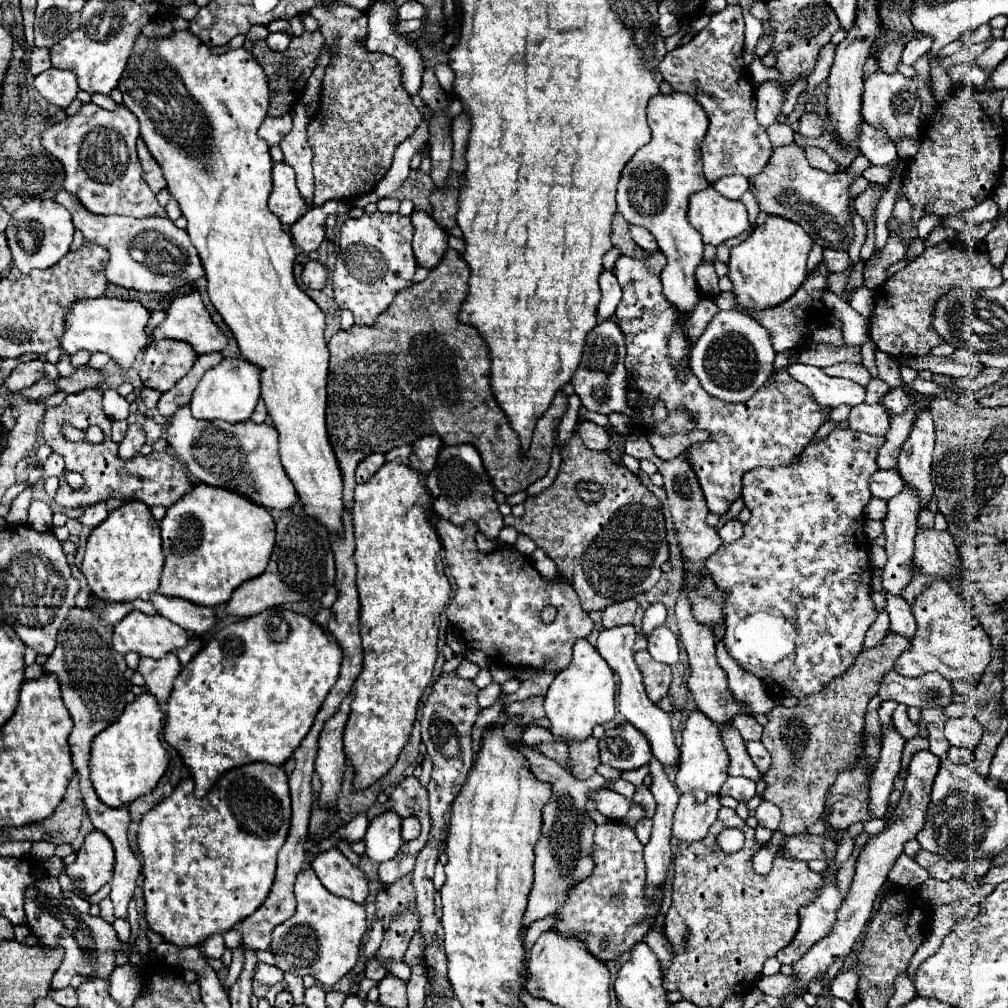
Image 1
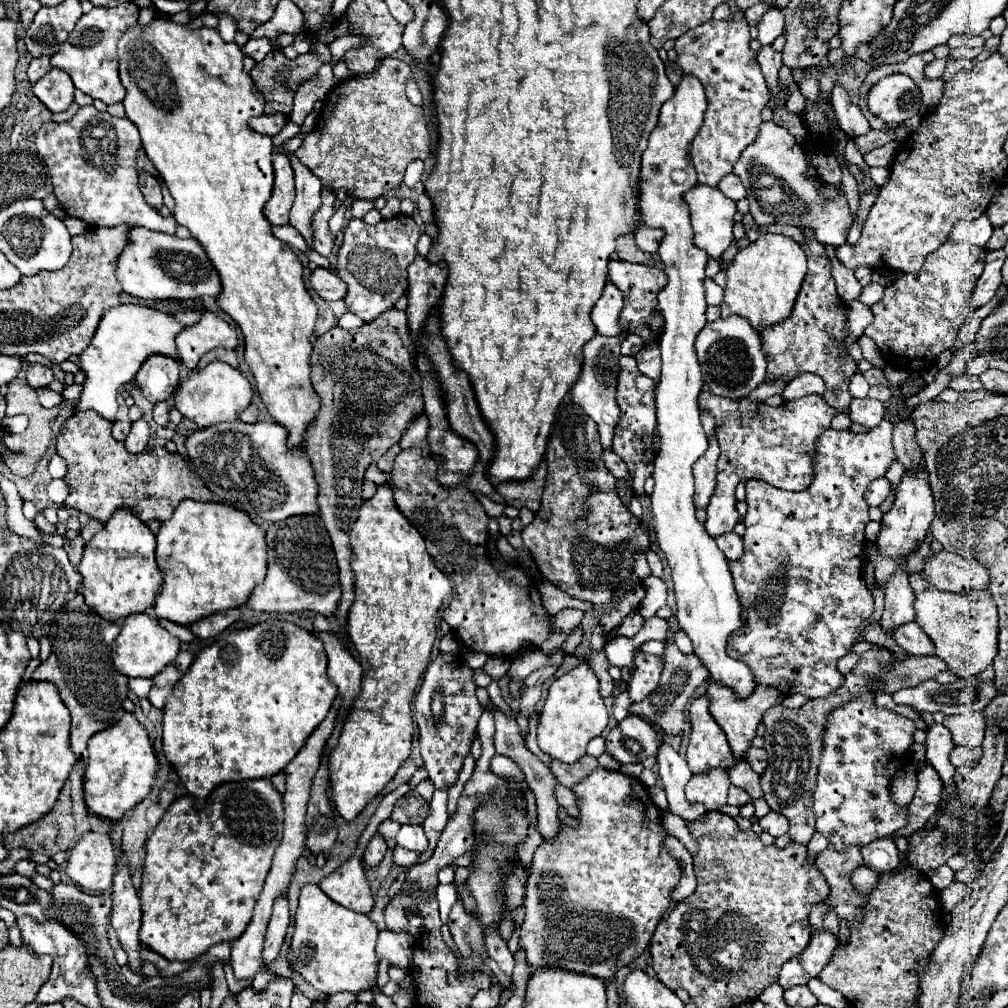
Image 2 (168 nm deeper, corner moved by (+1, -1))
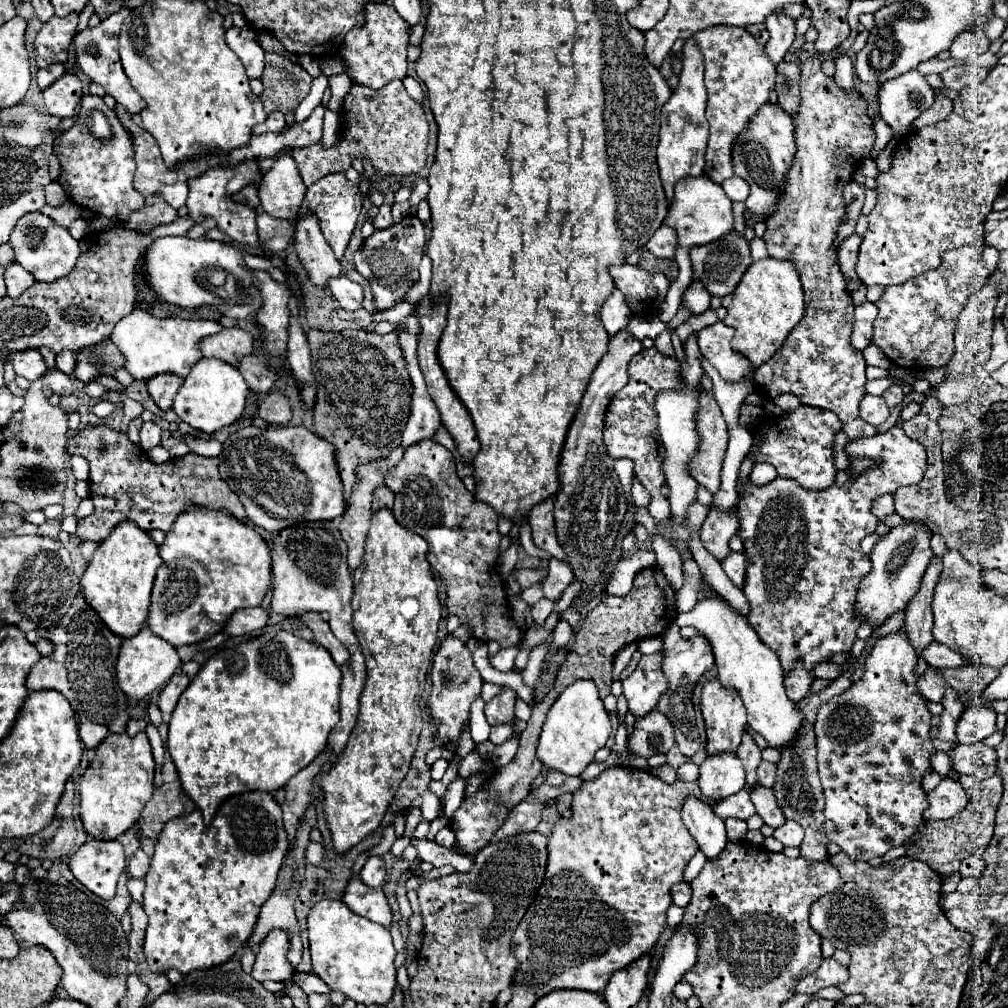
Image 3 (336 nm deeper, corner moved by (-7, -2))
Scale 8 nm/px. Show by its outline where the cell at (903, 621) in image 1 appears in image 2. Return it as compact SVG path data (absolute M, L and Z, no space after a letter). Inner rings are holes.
M908 623L896 629L894 641L908 653L908 655L934 655L934 643L922 631L918 623Z

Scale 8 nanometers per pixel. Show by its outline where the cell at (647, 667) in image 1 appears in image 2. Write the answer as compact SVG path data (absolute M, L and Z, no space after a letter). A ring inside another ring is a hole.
M638 651L634 659L634 667L636 669L632 673L632 679L628 681L628 695L634 703L638 703L656 689L656 683L660 681L662 665L660 665L660 657Z

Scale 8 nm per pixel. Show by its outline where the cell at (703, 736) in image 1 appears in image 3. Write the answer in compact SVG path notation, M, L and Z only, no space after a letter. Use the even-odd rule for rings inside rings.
M718 680L706 682L700 700L706 722L706 754L736 754L746 728L746 708L736 692L722 688Z

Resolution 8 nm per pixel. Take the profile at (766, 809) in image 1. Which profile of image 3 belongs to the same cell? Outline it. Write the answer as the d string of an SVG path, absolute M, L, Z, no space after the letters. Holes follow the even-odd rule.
M786 820L780 828L774 830L774 838L780 840L784 846L800 846L804 838L804 828L792 820Z

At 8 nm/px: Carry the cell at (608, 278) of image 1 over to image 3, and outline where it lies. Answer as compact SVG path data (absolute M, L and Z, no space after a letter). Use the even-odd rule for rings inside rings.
M614 290L610 298L604 302L600 314L602 314L602 324L610 336L620 332L630 320L630 308L626 304L624 294L620 290Z

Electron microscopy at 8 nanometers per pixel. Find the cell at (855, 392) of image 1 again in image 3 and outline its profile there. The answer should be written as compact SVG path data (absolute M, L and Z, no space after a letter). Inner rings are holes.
M882 378L882 380L868 380L866 382L866 394L880 396L888 386L892 384L892 378Z

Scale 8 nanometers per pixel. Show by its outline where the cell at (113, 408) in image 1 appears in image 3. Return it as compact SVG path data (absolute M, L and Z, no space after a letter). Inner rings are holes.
M134 308L128 316L124 316L110 340L116 344L120 354L124 356L124 368L134 376L134 380L148 380L156 374L170 372L178 376L188 376L192 366L202 358L198 352L198 340L210 334L220 332L222 326L214 320L184 320L184 318L156 318L146 310Z

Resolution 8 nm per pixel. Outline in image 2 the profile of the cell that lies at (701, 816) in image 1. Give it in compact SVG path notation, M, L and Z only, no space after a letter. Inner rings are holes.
M714 769L692 775L686 785L686 799L690 803L704 803L708 811L716 811L726 805L730 787L728 769Z

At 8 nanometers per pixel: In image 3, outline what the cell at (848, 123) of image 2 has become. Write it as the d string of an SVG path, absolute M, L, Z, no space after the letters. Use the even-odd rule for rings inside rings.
M840 54L836 58L836 74L834 74L836 84L842 90L852 90L854 88L854 64L846 54Z

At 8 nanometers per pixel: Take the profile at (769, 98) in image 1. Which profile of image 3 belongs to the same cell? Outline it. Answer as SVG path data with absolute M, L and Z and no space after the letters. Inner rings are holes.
M782 10L770 14L766 20L766 30L770 32L770 40L766 44L766 54L774 66L778 66L784 60L792 40L796 38L794 24L796 22L792 18L788 18Z

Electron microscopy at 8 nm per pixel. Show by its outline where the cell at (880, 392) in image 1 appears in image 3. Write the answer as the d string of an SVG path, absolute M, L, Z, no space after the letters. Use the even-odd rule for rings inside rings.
M892 384L892 386L882 394L882 398L886 400L888 408L894 408L894 406L898 406L898 404L904 400L904 394L902 394L902 390L900 390L896 384Z

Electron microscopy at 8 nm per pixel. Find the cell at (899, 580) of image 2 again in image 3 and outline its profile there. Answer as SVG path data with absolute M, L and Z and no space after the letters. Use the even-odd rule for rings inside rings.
M898 628L896 632L880 638L872 650L872 656L866 660L864 668L866 668L866 674L852 684L852 688L848 688L844 694L840 696L834 696L830 702L822 704L820 710L818 710L818 716L816 716L816 738L818 738L818 774L820 774L820 780L822 780L822 788L824 788L824 798L826 798L826 806L824 806L824 834L828 836L830 842L838 844L852 860L872 860L876 856L884 856L890 848L894 846L900 846L902 842L906 842L914 832L916 828L920 826L922 822L922 812L928 808L928 798L926 798L926 792L922 790L922 776L924 772L930 768L930 754L934 752L932 748L932 742L930 742L930 710L926 708L922 696L920 696L920 690L916 688L916 676L914 676L914 666L916 666L916 652L908 640L908 634L904 632L904 628Z

